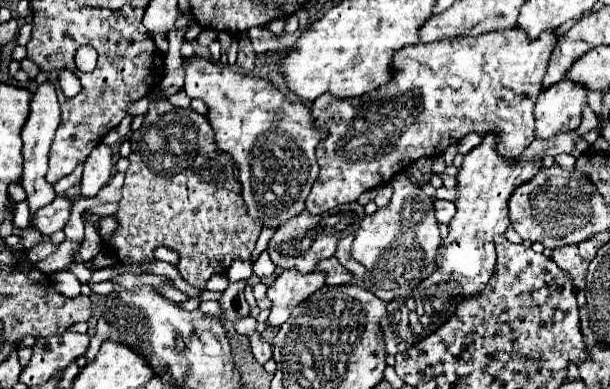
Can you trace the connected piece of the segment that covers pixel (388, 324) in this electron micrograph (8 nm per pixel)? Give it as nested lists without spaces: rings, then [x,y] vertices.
[[[485,135],[481,143],[465,155],[461,173],[457,175],[457,213],[449,223],[449,237],[441,243],[437,255],[437,271],[417,285],[409,295],[387,303],[387,317],[381,319],[385,349],[391,355],[403,353],[429,335],[429,323],[445,323],[457,303],[477,295],[493,277],[497,265],[495,235],[503,235],[509,227],[507,199],[513,189],[529,181],[543,165],[539,157],[529,161],[515,161],[497,153],[497,135]]]

